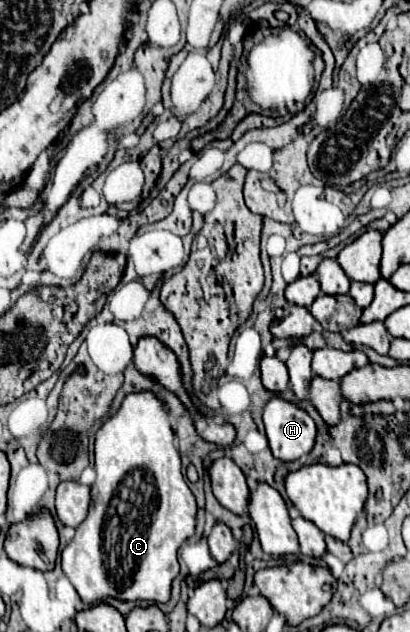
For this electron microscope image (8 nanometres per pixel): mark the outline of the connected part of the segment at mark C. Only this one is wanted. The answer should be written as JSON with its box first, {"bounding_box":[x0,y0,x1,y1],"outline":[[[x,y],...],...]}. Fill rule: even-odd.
{"bounding_box":[61,391,197,603],"outline":[[[137,391],[137,393],[129,393],[119,411],[109,417],[101,429],[95,433],[95,471],[97,471],[97,481],[93,485],[93,491],[91,491],[91,507],[89,507],[89,515],[87,519],[77,527],[77,533],[75,537],[71,539],[71,543],[63,549],[61,553],[61,567],[63,567],[63,573],[69,581],[73,581],[77,593],[81,593],[81,599],[85,603],[101,603],[101,601],[107,601],[109,597],[115,597],[115,599],[123,599],[123,601],[139,601],[139,599],[147,599],[147,601],[159,601],[159,603],[165,603],[169,599],[169,591],[171,591],[171,581],[175,579],[175,575],[179,573],[179,563],[177,563],[177,549],[183,545],[183,541],[187,537],[193,535],[195,531],[195,513],[197,513],[197,505],[195,505],[195,497],[193,493],[189,491],[183,475],[181,475],[181,457],[179,457],[179,449],[175,447],[175,433],[169,425],[169,413],[165,409],[165,403],[157,397],[157,393],[153,391]]]}

